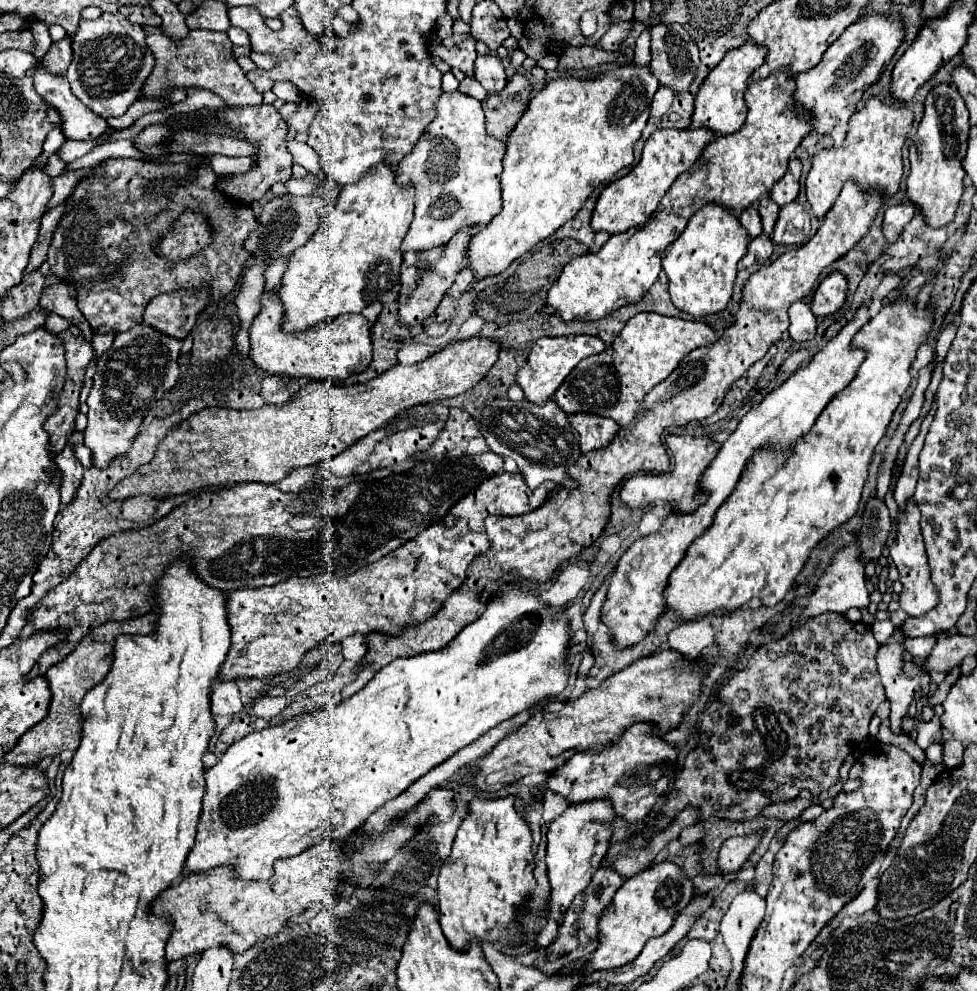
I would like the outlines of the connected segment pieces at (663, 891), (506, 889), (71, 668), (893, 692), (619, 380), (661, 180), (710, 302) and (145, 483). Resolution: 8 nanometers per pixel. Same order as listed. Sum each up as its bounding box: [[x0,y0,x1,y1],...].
[[582,862,694,974],[438,796,534,948],[4,612,156,766],[878,628,930,734],[556,312,718,426],[590,128,712,234],[662,204,750,318],[108,338,498,500]]

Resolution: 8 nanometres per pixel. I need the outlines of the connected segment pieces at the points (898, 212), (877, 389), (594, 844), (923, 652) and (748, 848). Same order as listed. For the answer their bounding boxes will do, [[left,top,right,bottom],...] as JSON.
[[884,200,916,242],[664,300,930,622],[546,800,612,924],[904,636,936,662],[718,832,764,874]]

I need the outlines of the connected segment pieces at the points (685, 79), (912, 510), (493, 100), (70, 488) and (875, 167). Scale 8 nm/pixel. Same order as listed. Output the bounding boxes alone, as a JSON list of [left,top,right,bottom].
[[648,24,700,94],[890,500,938,616],[482,70,532,142],[56,432,84,505],[806,98,914,220]]

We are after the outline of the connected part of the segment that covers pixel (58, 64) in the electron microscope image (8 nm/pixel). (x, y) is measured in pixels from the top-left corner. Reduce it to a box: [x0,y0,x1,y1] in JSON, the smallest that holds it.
[44,36,72,74]

